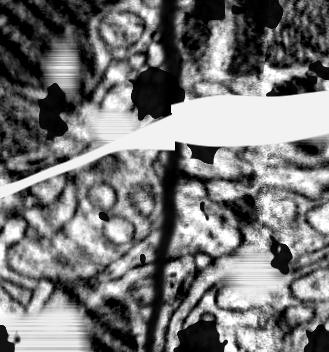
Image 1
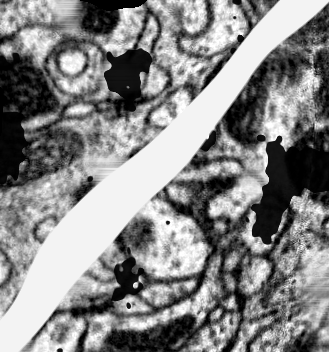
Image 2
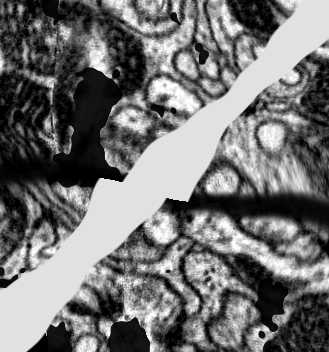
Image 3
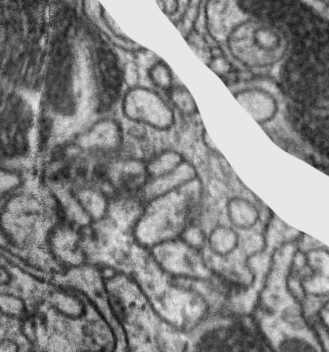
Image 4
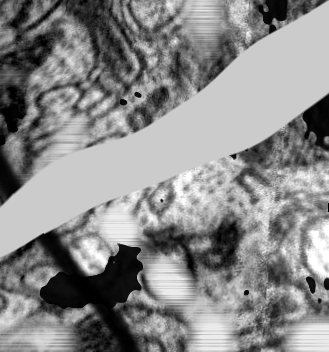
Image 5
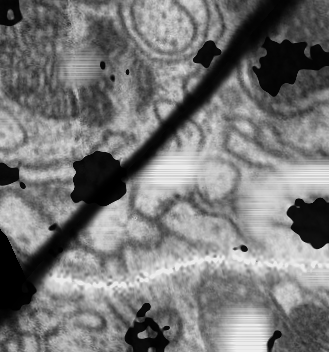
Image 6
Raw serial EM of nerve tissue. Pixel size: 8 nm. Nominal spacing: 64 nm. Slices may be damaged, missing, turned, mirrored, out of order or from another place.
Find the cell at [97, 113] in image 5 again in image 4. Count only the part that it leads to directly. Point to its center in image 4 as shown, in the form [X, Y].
[181, 98]

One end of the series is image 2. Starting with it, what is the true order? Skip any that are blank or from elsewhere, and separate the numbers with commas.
2, 3, 4, 1, 6, 5

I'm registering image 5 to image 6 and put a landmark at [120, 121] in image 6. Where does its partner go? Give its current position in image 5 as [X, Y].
[233, 164]

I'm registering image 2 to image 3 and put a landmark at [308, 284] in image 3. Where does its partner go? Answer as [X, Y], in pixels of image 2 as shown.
[114, 336]

